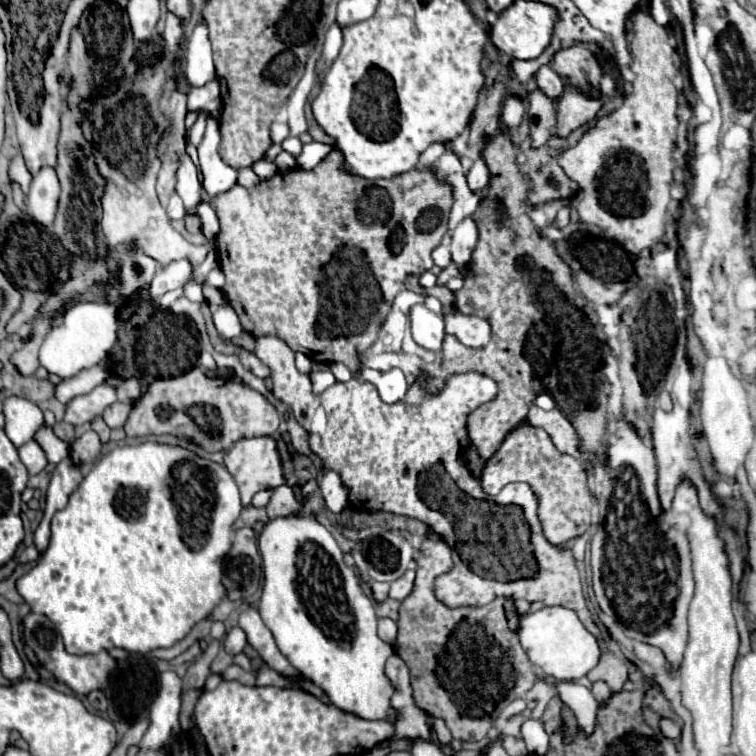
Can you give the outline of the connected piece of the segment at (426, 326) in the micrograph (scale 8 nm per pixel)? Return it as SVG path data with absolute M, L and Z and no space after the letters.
M414 305L410 311L412 339L428 351L440 351L444 343L444 321L424 305Z

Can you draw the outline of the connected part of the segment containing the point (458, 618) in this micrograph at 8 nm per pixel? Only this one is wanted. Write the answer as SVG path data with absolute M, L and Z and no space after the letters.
M424 539L418 551L416 591L402 601L396 653L410 669L414 703L444 719L458 741L482 741L498 713L526 693L536 673L518 641L518 621L510 621L502 599L486 607L450 609L434 597L434 579L452 567L452 551L442 539Z

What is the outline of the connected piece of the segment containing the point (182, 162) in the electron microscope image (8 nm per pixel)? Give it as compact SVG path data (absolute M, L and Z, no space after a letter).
M186 153L176 155L178 169L176 169L176 193L182 197L188 211L192 211L198 201L204 197L204 189L198 177L198 167Z

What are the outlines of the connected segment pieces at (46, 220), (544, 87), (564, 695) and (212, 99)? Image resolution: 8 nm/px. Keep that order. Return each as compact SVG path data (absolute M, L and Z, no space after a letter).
M42 167L32 179L32 187L28 193L28 207L32 211L32 217L38 223L46 225L48 229L52 227L56 215L58 197L60 197L60 183L56 171L52 167Z
M544 65L538 73L536 73L536 85L538 89L546 95L546 97L552 97L552 99L558 99L562 97L564 93L564 81L560 75L556 75L556 71L552 71L550 65Z
M558 683L556 685L560 699L572 709L572 713L576 715L578 725L586 731L586 735L590 735L594 731L594 719L596 719L596 711L600 709L600 703L594 699L592 691L588 687L582 687L578 683Z
M216 79L208 81L202 87L192 87L188 91L188 109L214 111L218 105L220 105L220 85Z

